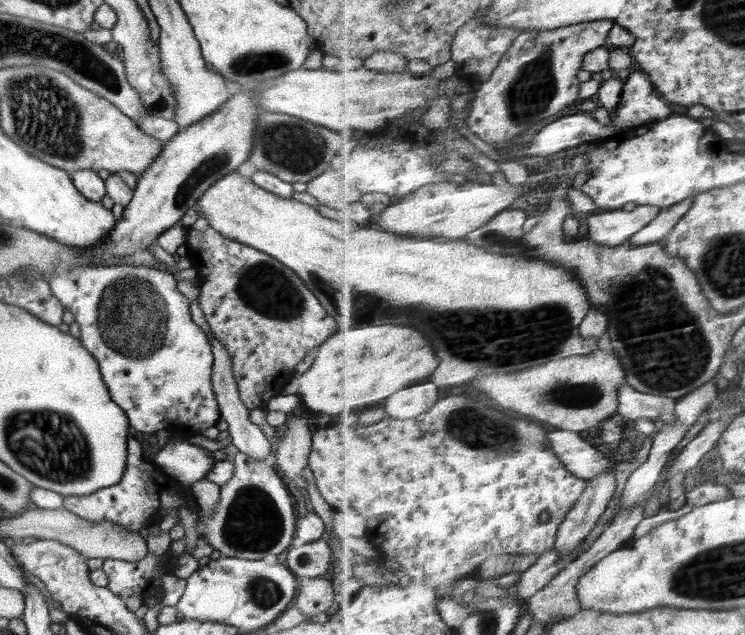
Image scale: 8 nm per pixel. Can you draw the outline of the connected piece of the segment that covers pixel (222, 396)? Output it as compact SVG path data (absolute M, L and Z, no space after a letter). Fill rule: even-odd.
M215 337L209 339L213 353L213 368L212 368L212 387L215 398L218 404L221 418L228 423L228 432L230 442L233 444L234 451L240 451L244 454L249 454L256 460L264 461L266 456L272 452L272 446L268 437L256 424L252 424L249 420L249 410L240 402L238 388L236 388L236 380L234 380L234 372L232 372L232 362L230 362L230 354L228 350L218 342Z

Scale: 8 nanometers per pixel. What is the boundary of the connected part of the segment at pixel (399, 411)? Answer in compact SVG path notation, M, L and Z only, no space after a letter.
M428 380L394 394L394 398L386 402L386 410L394 419L414 419L429 413L442 398L438 385Z

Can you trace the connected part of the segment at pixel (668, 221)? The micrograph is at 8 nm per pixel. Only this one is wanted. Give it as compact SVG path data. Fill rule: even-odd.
M696 197L688 198L684 202L663 209L659 216L646 228L634 234L628 244L645 245L662 242L676 228L676 225L684 218L684 215L694 206Z

